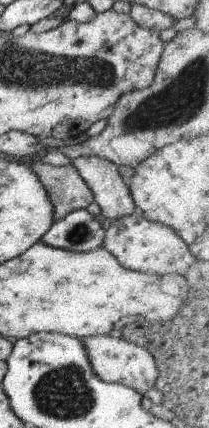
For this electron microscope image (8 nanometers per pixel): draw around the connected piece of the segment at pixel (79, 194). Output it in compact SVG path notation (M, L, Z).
M39 157L35 160L22 160L20 164L28 164L44 186L52 204L52 222L64 218L70 212L86 209L86 206L93 203L92 192L71 163L54 166L43 163Z

